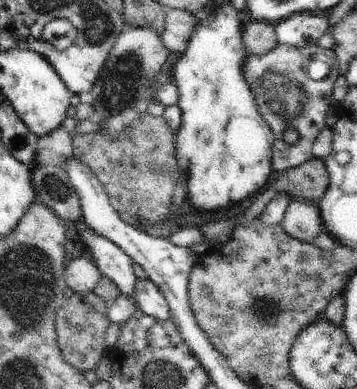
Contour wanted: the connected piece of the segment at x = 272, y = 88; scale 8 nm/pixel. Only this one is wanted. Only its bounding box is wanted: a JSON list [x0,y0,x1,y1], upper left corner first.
[242,42,340,174]

